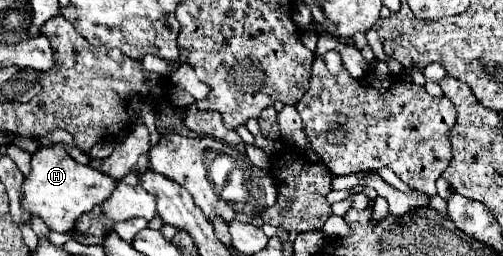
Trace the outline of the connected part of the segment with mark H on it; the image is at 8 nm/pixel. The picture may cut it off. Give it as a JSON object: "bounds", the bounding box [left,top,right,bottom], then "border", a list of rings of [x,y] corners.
{"bounds":[22,143,116,233],"border":[[[62,143],[52,147],[40,147],[32,155],[32,173],[26,175],[22,185],[22,207],[30,215],[40,215],[44,223],[58,233],[74,229],[78,217],[88,213],[94,205],[100,205],[114,191],[116,181],[108,175],[74,161]]]}

